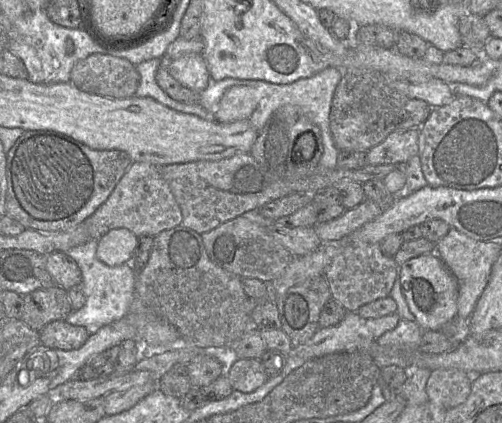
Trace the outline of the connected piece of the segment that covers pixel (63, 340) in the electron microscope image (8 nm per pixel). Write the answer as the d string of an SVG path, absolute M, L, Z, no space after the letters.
M67 320L50 322L40 331L41 345L66 351L80 348L89 336L85 327L72 325Z

